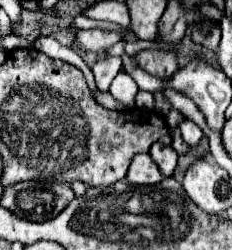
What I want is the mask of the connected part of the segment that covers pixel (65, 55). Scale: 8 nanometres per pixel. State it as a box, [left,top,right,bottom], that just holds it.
[35,36,99,92]

